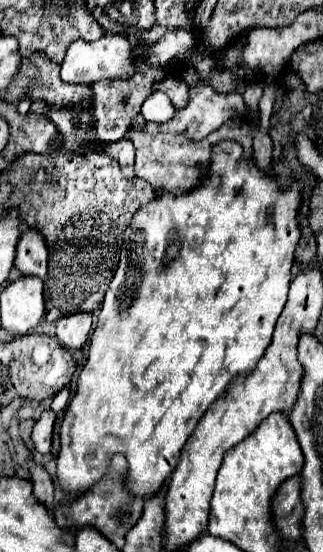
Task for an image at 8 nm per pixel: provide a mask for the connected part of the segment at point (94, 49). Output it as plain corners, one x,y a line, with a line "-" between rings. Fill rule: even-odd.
104,33
100,39
96,41
84,41
84,39
76,39
74,43
70,43
66,57
62,61
60,67
60,77
64,77
64,81
68,83
96,83
100,79
106,77
128,77
134,73
134,59
132,59
132,45
128,43
128,39
122,33

